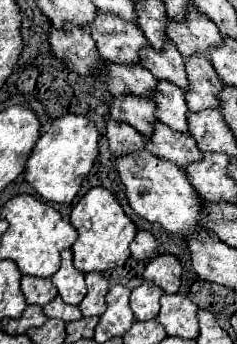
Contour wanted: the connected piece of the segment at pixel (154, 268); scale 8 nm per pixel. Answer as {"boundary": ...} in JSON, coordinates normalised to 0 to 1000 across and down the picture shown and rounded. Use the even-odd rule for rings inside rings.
{"boundary":[[[662,741],[629,759],[620,782],[603,788],[603,805],[629,823],[679,834],[696,852],[755,846],[764,799],[772,799],[772,776],[738,741]]]}

